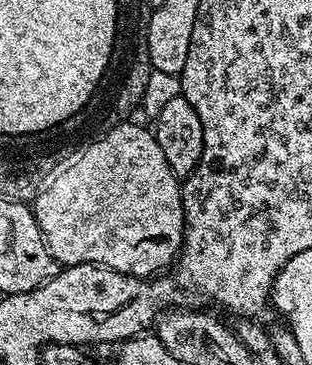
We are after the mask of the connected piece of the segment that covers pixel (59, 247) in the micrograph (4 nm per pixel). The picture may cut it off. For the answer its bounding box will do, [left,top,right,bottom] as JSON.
[32,120,186,278]

